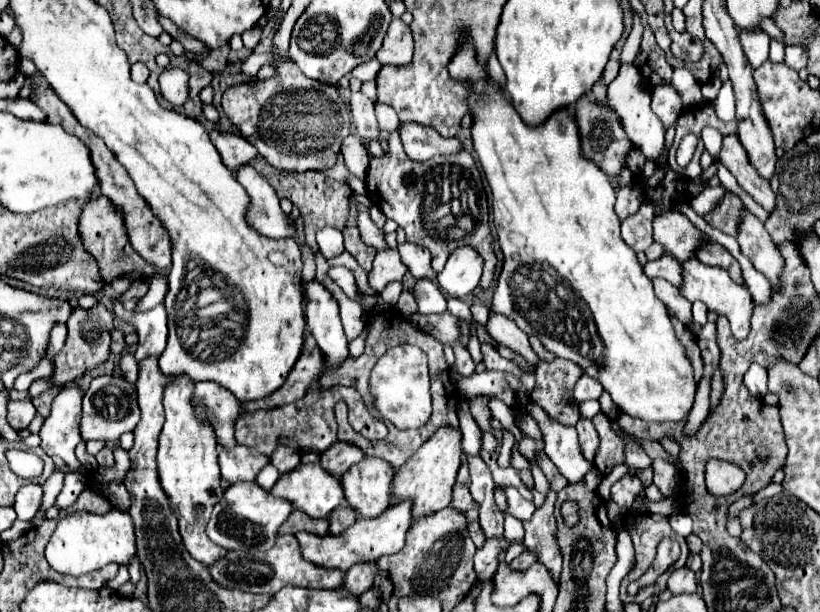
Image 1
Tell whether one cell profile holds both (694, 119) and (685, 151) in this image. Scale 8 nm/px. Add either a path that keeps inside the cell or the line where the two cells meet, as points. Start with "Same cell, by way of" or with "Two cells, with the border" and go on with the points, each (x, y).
Two cells, with the border (679, 166), (675, 159), (675, 155), (677, 152), (677, 147), (681, 142), (681, 139), (687, 134), (692, 133), (698, 137), (699, 141)

